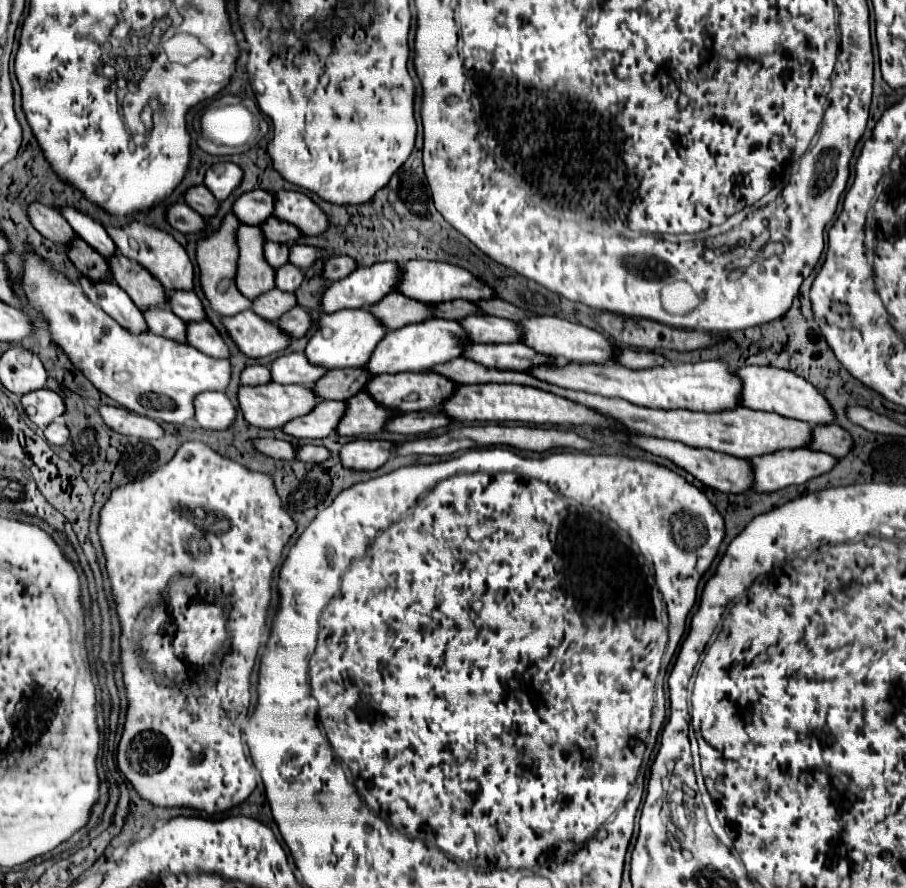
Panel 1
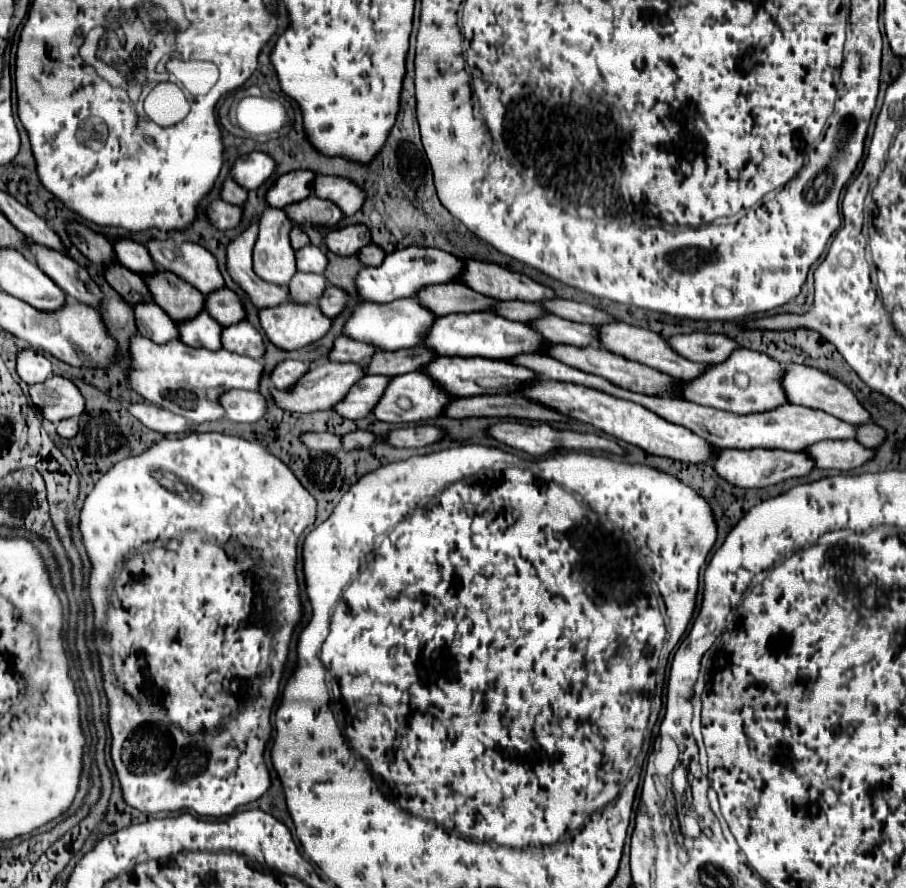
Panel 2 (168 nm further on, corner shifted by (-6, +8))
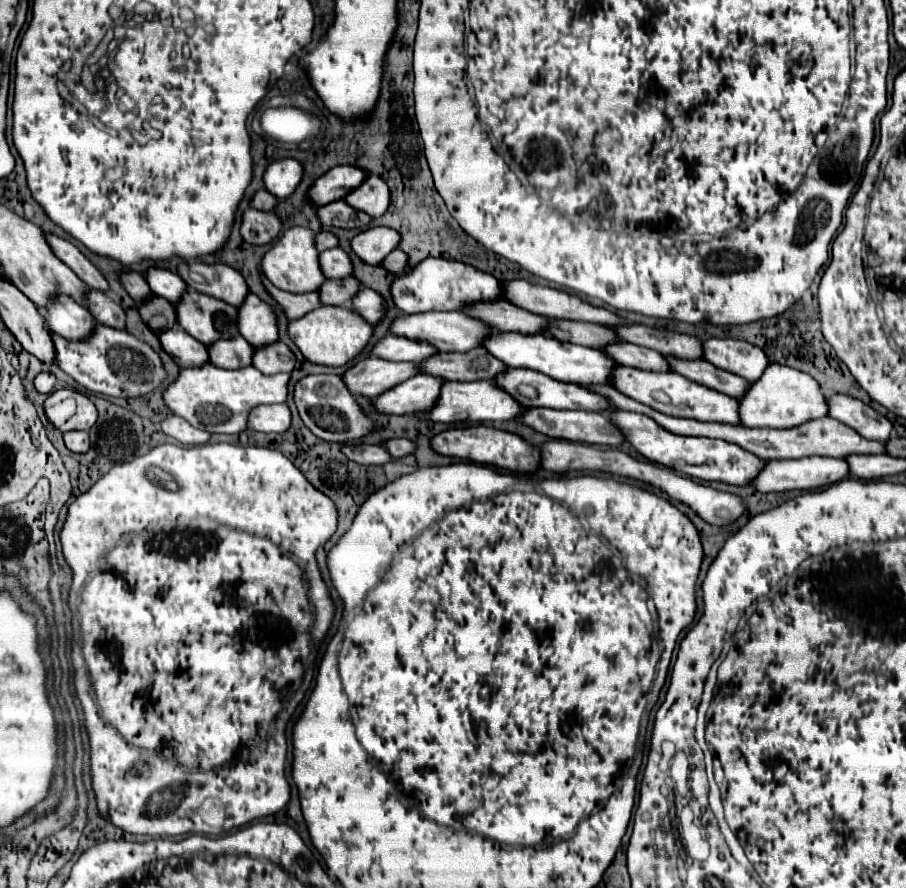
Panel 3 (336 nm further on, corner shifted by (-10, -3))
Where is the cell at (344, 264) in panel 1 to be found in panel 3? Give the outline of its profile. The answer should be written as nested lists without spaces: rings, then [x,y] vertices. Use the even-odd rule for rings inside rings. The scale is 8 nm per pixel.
[[[395,249],[395,253],[389,253],[387,259],[383,261],[383,267],[387,267],[387,271],[395,273],[395,275],[401,275],[407,267],[407,253],[403,253],[401,249]]]

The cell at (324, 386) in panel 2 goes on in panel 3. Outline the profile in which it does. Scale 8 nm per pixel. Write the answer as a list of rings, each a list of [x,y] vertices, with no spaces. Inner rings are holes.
[[[369,357],[357,361],[345,375],[345,383],[355,395],[379,397],[387,389],[419,375],[419,363],[413,361],[383,361],[379,357]]]

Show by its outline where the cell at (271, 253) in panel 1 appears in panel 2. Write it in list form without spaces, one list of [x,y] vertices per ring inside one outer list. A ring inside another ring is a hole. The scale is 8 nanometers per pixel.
[[[293,226],[293,228],[291,228],[291,248],[293,248],[293,250],[299,250],[299,248],[303,248],[305,244],[309,244],[307,234],[305,234],[303,230],[299,230],[297,226]]]

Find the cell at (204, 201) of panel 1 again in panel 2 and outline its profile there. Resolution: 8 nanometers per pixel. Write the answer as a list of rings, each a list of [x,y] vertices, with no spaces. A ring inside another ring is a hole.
[[[227,178],[223,184],[221,184],[221,200],[225,202],[231,202],[235,206],[241,206],[245,200],[247,200],[247,190],[237,186],[231,178]]]

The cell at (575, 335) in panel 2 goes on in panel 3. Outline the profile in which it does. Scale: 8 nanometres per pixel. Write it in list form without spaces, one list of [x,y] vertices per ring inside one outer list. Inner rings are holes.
[[[625,343],[625,345],[609,345],[603,349],[607,355],[611,355],[619,365],[629,365],[635,369],[643,369],[643,371],[659,371],[659,373],[667,373],[671,371],[671,367],[667,367],[667,359],[647,347],[641,345],[633,345],[633,343]]]

